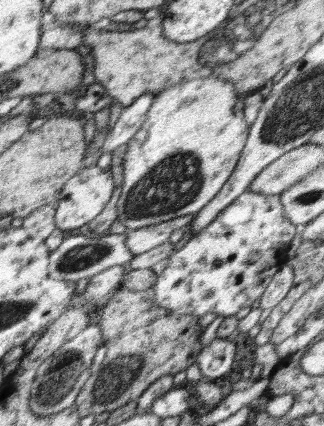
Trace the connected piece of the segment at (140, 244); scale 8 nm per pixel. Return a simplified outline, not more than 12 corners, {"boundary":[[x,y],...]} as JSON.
{"boundary":[[193,215],[133,230],[126,236],[133,256],[170,240]]}

